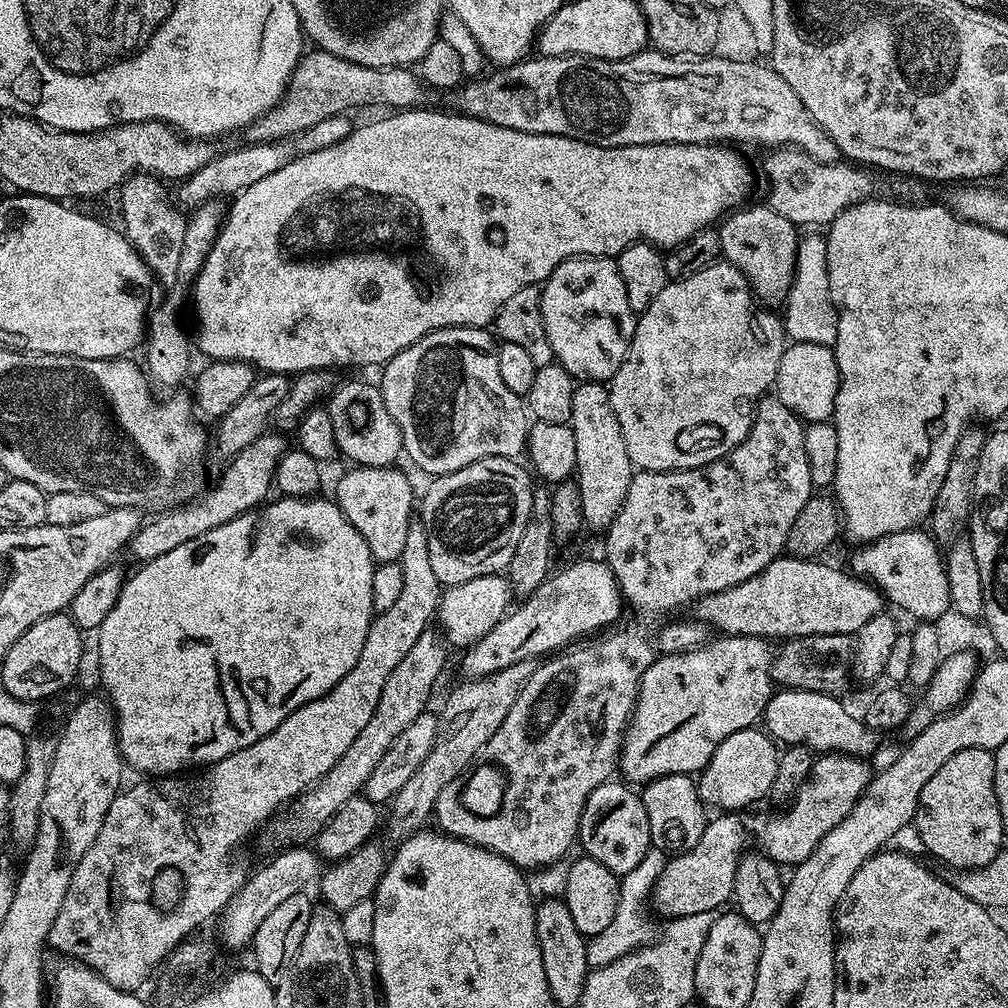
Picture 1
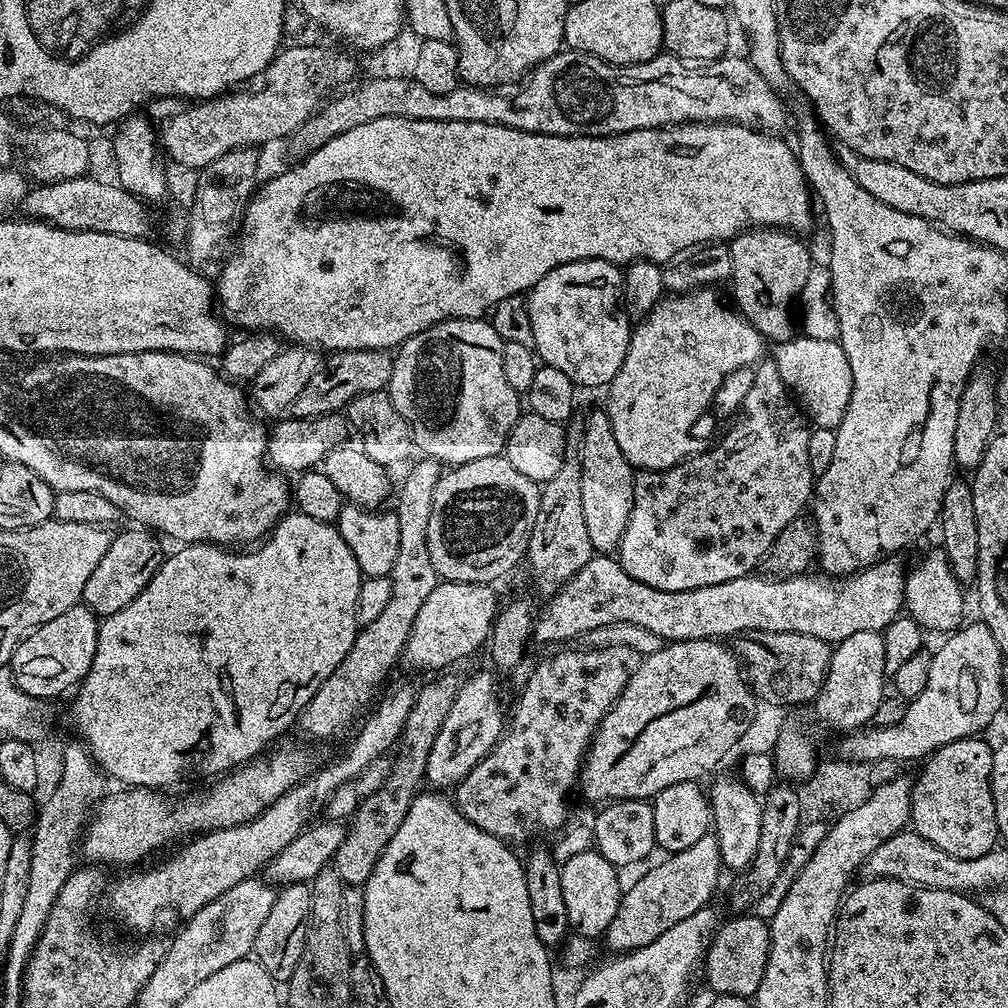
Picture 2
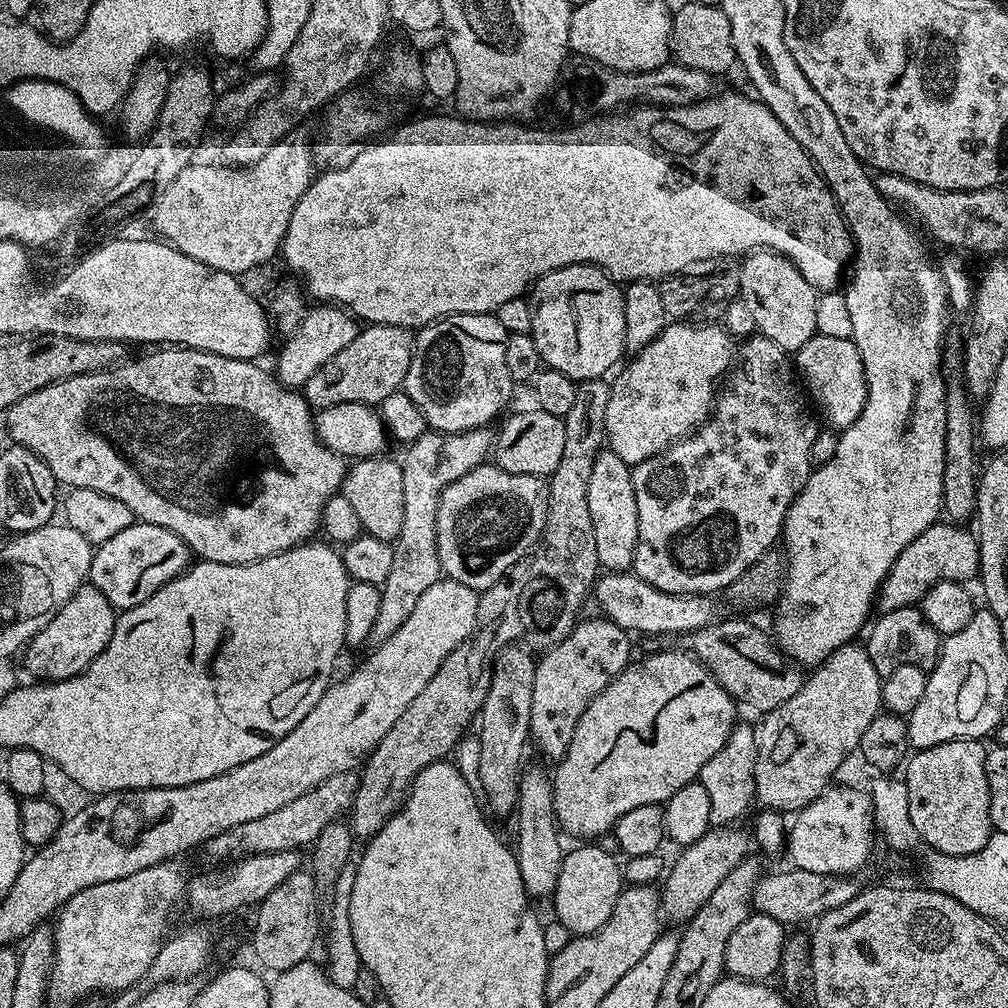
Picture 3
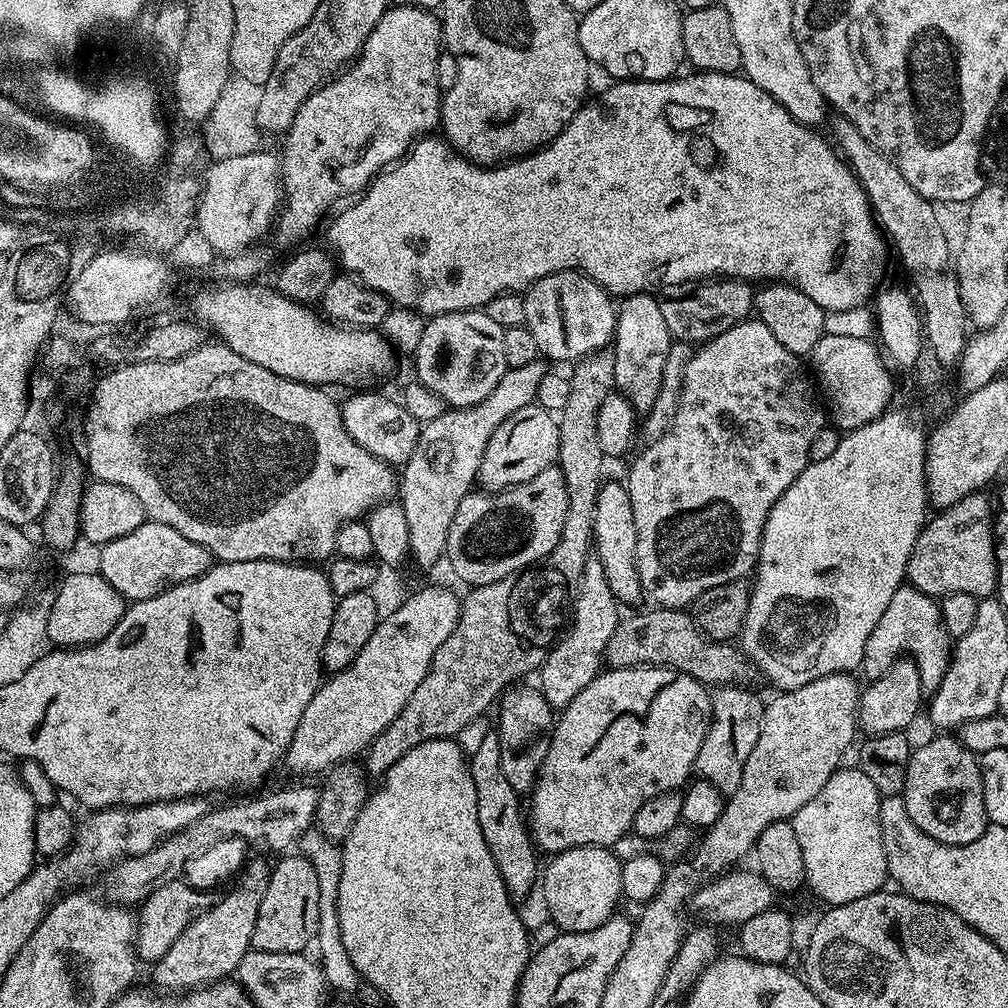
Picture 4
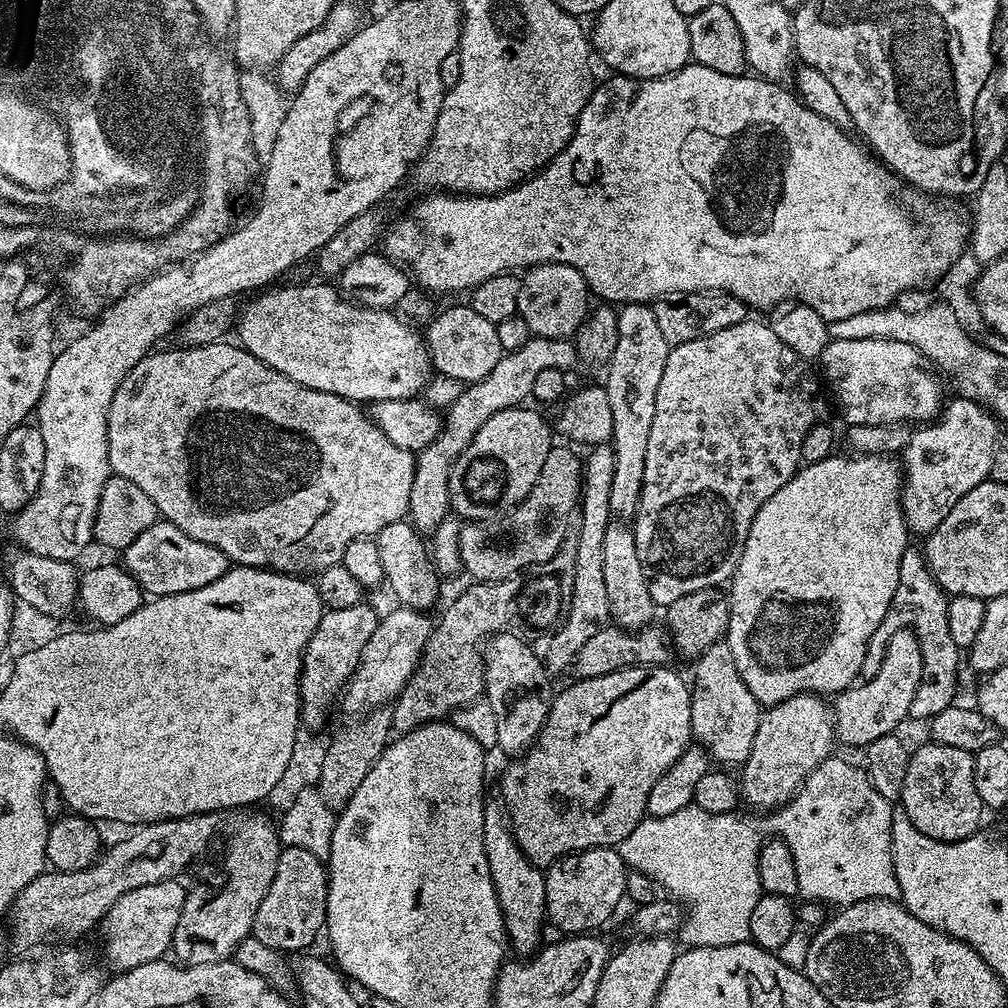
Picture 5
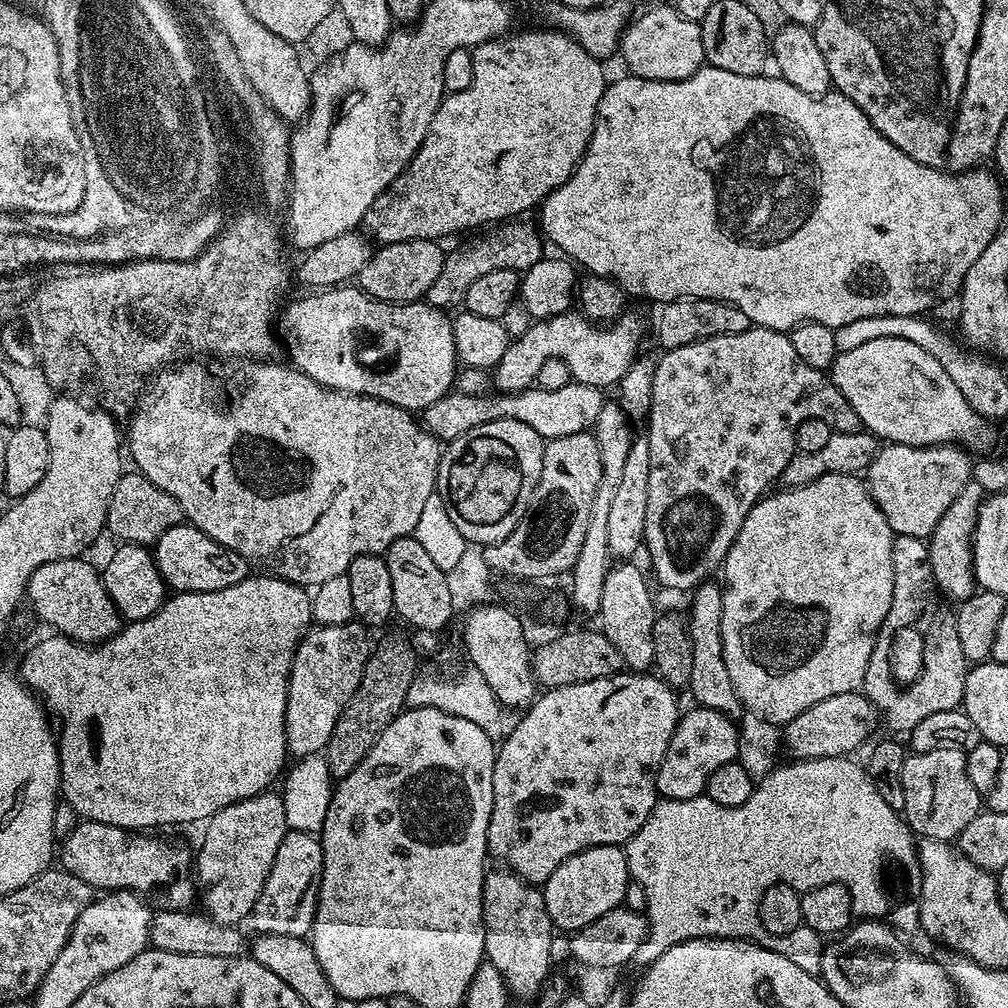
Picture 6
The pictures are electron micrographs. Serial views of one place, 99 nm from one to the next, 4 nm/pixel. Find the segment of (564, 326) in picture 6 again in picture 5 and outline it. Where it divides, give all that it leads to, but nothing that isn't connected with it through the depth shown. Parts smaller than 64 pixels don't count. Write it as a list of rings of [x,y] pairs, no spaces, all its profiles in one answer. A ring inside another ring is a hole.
[[[533,338],[528,340],[526,346],[522,346],[521,349],[503,353],[498,366],[494,366],[494,370],[490,370],[486,378],[465,387],[458,402],[454,402],[443,413],[438,438],[434,438],[434,442],[430,442],[430,446],[423,448],[416,456],[414,486],[410,486],[410,506],[407,519],[417,532],[432,534],[443,520],[449,519],[448,487],[450,486],[452,464],[458,458],[458,454],[466,450],[474,434],[482,430],[482,422],[486,422],[486,418],[494,418],[494,414],[507,408],[521,407],[531,397],[535,378],[541,370],[551,368],[571,370],[572,367],[577,367],[577,364],[576,345],[571,339]]]

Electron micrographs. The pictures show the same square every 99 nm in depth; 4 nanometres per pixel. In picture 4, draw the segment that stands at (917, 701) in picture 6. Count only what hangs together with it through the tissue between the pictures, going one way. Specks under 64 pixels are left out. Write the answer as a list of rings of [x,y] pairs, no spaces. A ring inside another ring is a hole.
[[[901,586],[894,590],[894,598],[890,598],[882,618],[878,618],[878,626],[874,626],[870,638],[866,638],[859,671],[864,672],[865,681],[871,682],[882,678],[896,660],[908,657],[918,666],[921,693],[931,694],[942,686],[942,678],[946,678],[953,647],[954,637],[942,622],[937,597],[922,594],[922,590],[911,586]]]

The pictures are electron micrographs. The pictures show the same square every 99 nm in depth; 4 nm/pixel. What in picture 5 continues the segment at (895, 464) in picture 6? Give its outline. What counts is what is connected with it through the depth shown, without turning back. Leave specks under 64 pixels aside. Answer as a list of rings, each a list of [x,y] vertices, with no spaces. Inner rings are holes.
[[[956,398],[949,408],[947,405],[941,411],[935,422],[925,423],[913,431],[910,444],[902,451],[900,489],[904,521],[913,533],[934,531],[942,518],[954,510],[958,498],[970,494],[974,486],[989,479],[991,464],[1001,443],[999,426],[997,417],[978,402]]]

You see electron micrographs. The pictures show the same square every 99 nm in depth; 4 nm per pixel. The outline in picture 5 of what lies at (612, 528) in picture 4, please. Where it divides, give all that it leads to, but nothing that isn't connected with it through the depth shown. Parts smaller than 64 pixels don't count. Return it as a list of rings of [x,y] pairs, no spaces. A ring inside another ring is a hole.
[[[612,522],[608,525],[602,543],[603,581],[606,582],[606,595],[609,602],[610,620],[617,628],[639,630],[653,623],[652,615],[658,612],[657,605],[651,600],[647,589],[644,566],[638,558],[633,529],[624,522]]]

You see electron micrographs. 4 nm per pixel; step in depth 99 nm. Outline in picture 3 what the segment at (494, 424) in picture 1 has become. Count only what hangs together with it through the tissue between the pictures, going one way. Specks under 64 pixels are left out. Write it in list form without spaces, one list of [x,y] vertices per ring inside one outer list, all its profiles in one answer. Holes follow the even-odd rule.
[[[483,312],[482,314],[458,314],[457,316],[445,316],[441,319],[435,320],[433,324],[424,325],[423,328],[415,333],[410,370],[404,379],[402,391],[412,399],[414,406],[418,406],[418,410],[422,410],[424,423],[429,429],[438,432],[469,432],[475,428],[482,428],[491,425],[491,420],[511,402],[514,382],[510,378],[510,370],[506,370],[506,342],[508,341],[509,335],[509,332],[502,326],[502,322],[498,322],[495,315],[487,312]]]

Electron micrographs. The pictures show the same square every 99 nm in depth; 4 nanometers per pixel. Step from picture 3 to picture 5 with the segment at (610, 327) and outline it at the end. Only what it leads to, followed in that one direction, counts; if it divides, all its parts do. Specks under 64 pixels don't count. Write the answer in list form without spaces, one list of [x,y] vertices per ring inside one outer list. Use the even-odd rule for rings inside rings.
[[[538,264],[519,277],[518,314],[530,326],[533,337],[566,340],[575,337],[590,311],[588,283],[569,264]]]

